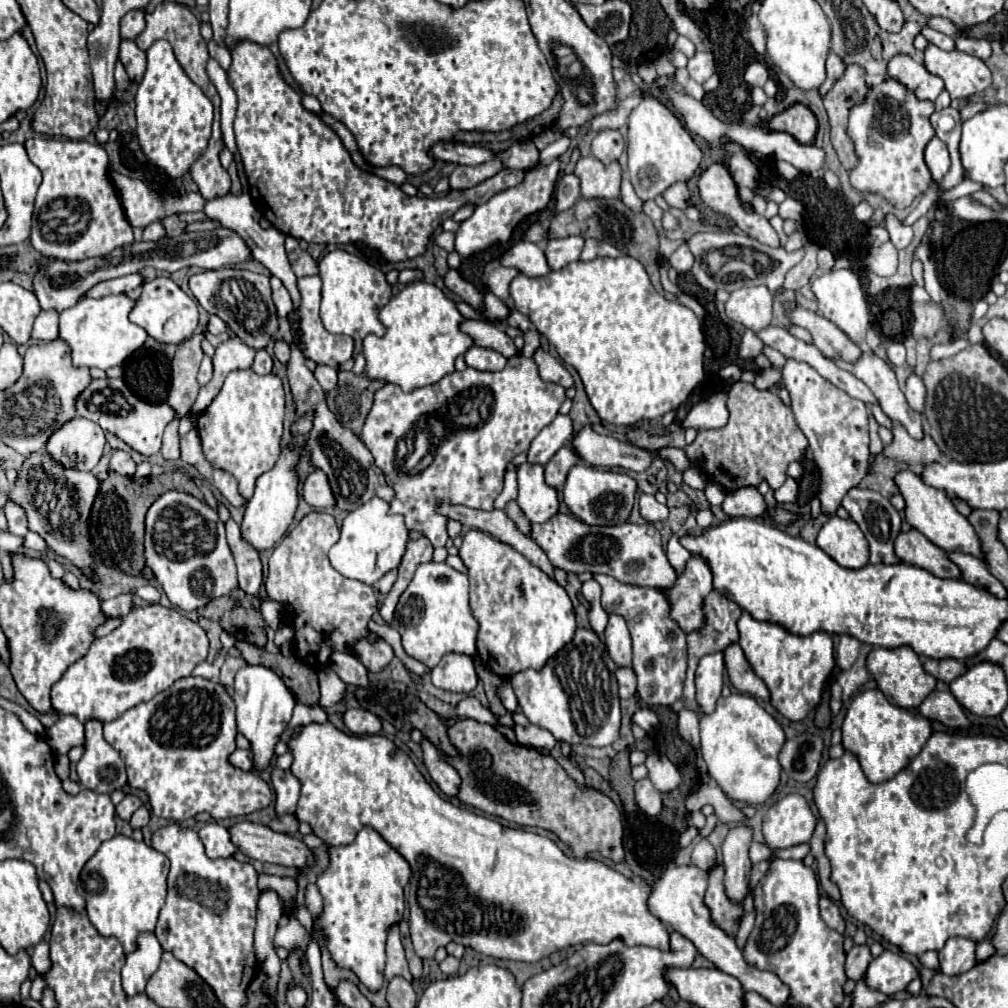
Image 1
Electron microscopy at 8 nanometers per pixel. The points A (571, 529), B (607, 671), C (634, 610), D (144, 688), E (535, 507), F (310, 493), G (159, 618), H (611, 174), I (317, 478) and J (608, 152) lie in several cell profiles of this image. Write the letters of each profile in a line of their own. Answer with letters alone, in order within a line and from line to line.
A
B
C
D G
E
F I
H
J

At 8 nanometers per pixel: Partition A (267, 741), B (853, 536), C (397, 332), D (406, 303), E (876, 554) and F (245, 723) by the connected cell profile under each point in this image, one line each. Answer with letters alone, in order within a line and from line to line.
A F
B
C D
E

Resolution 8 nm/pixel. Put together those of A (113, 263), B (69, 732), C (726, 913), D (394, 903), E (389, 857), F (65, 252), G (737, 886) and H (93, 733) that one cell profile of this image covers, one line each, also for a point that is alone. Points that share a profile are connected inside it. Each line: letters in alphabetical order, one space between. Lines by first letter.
A
B
C
D E
F
G
H

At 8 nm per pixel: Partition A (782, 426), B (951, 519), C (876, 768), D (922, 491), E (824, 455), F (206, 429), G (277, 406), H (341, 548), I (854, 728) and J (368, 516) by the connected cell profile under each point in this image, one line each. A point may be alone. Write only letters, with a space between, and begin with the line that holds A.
A
B D
C I
E
F G
H J

